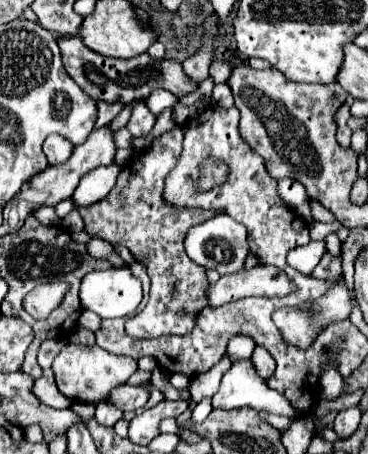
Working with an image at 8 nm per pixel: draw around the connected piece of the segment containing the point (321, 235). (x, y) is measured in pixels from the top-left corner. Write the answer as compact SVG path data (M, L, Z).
M335 221L333 223L315 222L309 226L312 241L324 240L331 232L338 232L343 225Z

